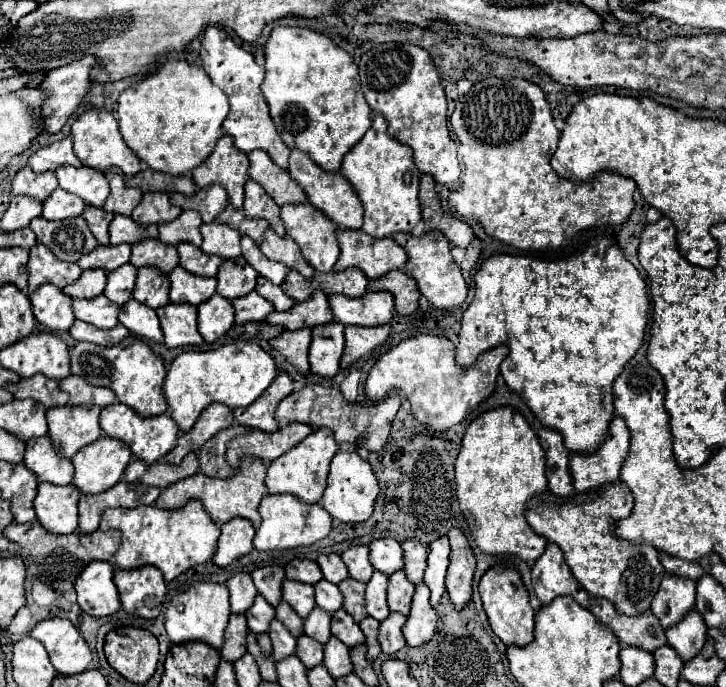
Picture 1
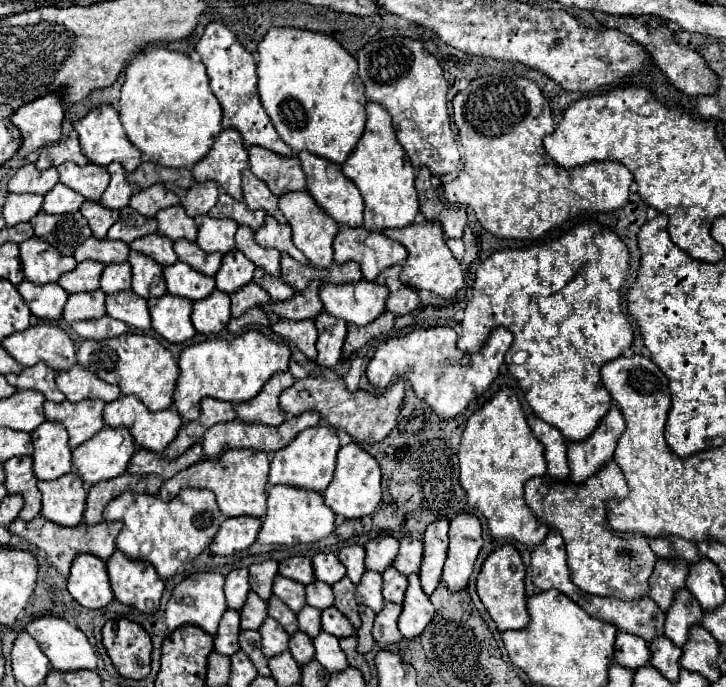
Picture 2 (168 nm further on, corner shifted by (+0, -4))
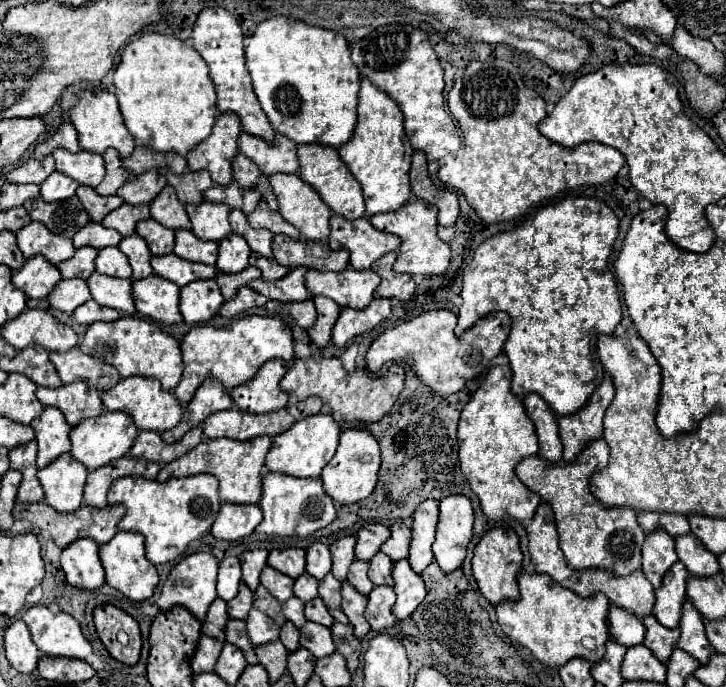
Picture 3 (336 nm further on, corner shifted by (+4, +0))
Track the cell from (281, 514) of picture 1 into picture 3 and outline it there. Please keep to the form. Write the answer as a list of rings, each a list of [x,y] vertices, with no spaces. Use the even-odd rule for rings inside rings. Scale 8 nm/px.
[[[266,474],[262,486],[260,508],[264,520],[258,524],[256,532],[270,536],[308,536],[336,518],[334,500],[324,492],[322,480],[314,478],[292,478],[286,474]]]

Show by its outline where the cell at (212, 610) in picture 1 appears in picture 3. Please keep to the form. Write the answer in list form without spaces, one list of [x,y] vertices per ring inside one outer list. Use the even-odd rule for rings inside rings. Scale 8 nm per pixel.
[[[198,552],[198,554],[190,554],[184,560],[180,560],[168,580],[162,586],[162,596],[158,598],[158,608],[162,612],[172,610],[172,606],[184,606],[188,608],[188,612],[192,612],[198,620],[204,620],[210,604],[216,600],[216,574],[218,574],[218,560],[212,554],[206,552]]]

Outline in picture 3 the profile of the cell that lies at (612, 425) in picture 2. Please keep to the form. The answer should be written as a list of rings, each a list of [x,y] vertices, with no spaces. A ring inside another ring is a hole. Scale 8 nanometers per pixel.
[[[606,376],[580,412],[558,418],[560,440],[564,446],[566,462],[576,462],[578,452],[582,452],[586,444],[594,442],[596,438],[602,438],[602,432],[604,432],[602,418],[608,406],[612,404],[612,398],[614,398],[614,386],[610,376]]]

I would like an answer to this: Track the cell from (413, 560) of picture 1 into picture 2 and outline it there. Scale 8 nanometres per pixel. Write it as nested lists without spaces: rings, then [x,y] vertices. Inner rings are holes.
[[[404,536],[400,540],[400,550],[392,566],[404,576],[408,576],[412,572],[420,572],[420,564],[422,564],[422,540],[414,536]]]

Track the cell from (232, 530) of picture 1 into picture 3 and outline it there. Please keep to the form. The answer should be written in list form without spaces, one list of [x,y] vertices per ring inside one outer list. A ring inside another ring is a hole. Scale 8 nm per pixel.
[[[222,504],[220,514],[212,524],[212,536],[218,540],[234,542],[244,536],[250,536],[260,522],[262,522],[260,506]]]

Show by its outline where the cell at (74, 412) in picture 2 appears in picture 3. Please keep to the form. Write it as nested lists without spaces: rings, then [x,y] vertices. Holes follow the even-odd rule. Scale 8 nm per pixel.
[[[84,382],[66,384],[60,388],[38,388],[38,400],[42,406],[54,406],[62,410],[66,422],[74,428],[86,418],[94,418],[102,414],[102,400],[96,388],[88,388]]]

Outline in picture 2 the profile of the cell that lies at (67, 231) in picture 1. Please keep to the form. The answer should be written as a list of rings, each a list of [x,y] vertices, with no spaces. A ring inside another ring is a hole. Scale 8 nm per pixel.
[[[38,212],[30,224],[34,226],[34,232],[38,238],[46,240],[54,248],[58,248],[62,254],[72,256],[74,250],[92,236],[92,230],[86,222],[86,218],[80,212],[60,214],[52,216],[46,212]]]

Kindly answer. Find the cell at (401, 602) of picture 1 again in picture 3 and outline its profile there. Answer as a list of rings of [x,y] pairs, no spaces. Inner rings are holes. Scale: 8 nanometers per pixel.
[[[378,552],[376,554],[376,558],[370,562],[370,580],[374,582],[374,584],[382,584],[382,586],[394,586],[394,580],[392,580],[392,568],[394,568],[394,562],[386,556],[386,554],[382,554],[382,552]]]

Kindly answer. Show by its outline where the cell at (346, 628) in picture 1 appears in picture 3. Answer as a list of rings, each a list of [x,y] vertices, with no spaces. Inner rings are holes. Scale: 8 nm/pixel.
[[[314,598],[312,602],[306,604],[306,618],[310,622],[316,622],[316,624],[322,624],[322,626],[328,626],[328,628],[334,624],[328,608],[324,606],[324,602],[320,598]]]

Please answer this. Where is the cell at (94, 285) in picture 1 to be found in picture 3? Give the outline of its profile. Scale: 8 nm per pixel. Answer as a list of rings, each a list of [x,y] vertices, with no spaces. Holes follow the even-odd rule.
[[[80,248],[76,250],[76,254],[64,262],[60,262],[56,268],[60,270],[62,278],[70,280],[70,278],[82,278],[88,280],[88,276],[92,276],[94,272],[94,260],[98,256],[96,248]]]

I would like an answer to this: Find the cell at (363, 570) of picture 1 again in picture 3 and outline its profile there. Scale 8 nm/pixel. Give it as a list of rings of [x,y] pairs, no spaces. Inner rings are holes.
[[[346,536],[346,538],[340,538],[336,540],[332,546],[330,546],[330,552],[332,552],[332,574],[340,580],[340,582],[346,582],[346,574],[348,574],[348,568],[350,564],[356,560],[354,556],[354,546],[356,546],[356,538],[354,536]]]

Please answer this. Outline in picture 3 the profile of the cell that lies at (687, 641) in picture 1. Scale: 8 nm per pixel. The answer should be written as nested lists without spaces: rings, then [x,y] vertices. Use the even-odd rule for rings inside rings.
[[[676,562],[664,576],[662,586],[656,590],[654,616],[666,628],[678,628],[682,616],[682,604],[686,598],[688,572],[684,564]]]

